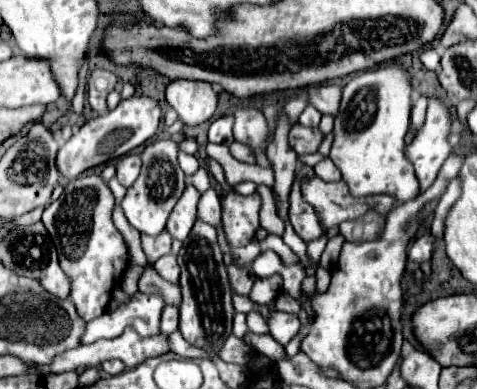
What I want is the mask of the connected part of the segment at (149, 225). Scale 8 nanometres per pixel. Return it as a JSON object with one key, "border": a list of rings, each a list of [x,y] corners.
{"border":[[[160,139],[150,143],[140,153],[142,171],[140,171],[140,199],[132,199],[132,205],[122,205],[126,219],[132,227],[146,235],[158,235],[168,221],[178,197],[184,191],[184,171],[178,163],[178,145],[172,139]]]}

